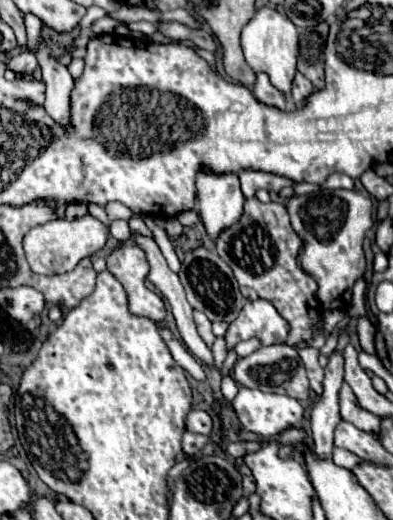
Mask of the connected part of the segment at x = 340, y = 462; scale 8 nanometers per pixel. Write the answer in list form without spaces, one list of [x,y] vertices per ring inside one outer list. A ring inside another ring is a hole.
[[[334,449],[334,463],[336,463],[338,467],[352,469],[354,465],[358,465],[358,463],[360,463],[360,459],[358,459],[354,453],[346,451],[346,449]]]

